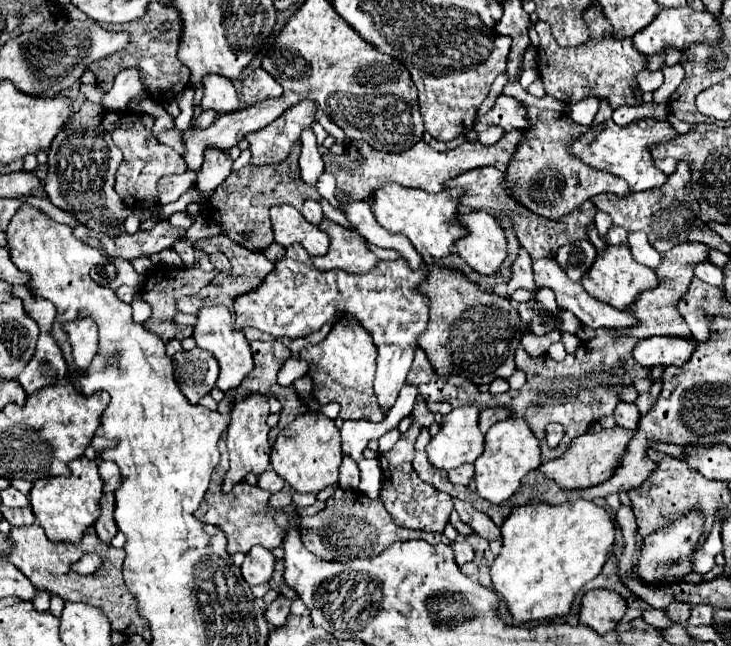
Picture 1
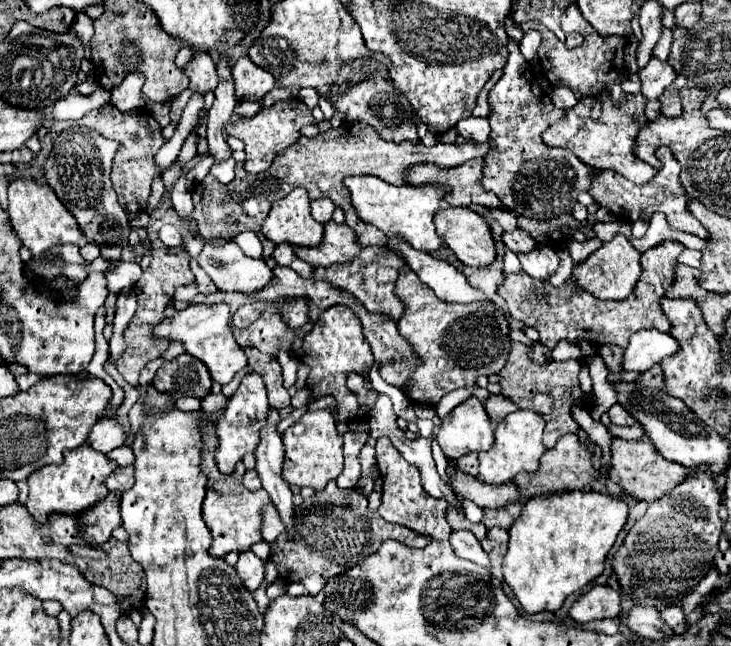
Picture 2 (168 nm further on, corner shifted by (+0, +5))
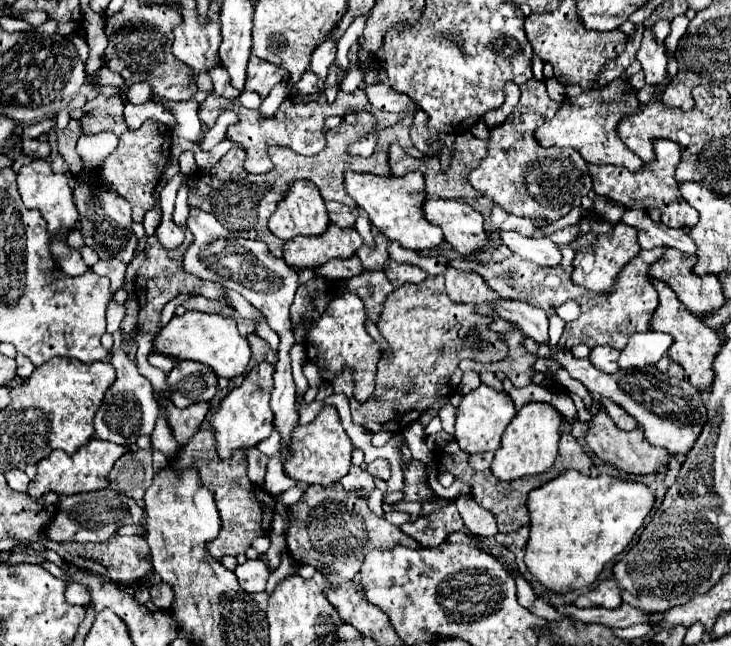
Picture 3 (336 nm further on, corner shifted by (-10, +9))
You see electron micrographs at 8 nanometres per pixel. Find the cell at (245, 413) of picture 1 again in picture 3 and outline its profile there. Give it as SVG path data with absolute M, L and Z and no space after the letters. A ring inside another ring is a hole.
M267 360L259 362L259 366L255 366L245 376L243 384L233 388L223 398L219 408L211 414L211 426L215 430L215 448L217 448L219 458L227 458L237 448L247 450L251 446L257 446L261 440L269 438L269 434L273 430L273 420L275 420L275 416L271 412L271 406L269 406L271 388L273 388L271 372L273 372L273 366Z

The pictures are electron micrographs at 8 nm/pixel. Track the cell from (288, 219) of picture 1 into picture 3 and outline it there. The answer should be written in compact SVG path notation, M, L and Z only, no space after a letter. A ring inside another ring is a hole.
M295 180L269 218L269 230L281 240L291 240L299 234L321 234L327 226L329 216L325 212L325 202L317 186L309 180Z

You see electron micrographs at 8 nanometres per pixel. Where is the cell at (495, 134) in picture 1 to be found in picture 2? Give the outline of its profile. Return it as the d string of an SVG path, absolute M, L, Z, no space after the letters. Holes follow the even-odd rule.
M469 116L469 118L461 120L455 128L457 128L457 132L461 136L471 138L473 142L487 142L489 140L489 134L491 134L491 126L489 126L489 120L487 118Z

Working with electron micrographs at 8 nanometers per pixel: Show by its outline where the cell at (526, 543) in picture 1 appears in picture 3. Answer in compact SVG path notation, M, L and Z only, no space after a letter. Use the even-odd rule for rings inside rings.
M569 470L529 492L531 536L525 564L531 574L557 594L591 586L603 566L621 554L633 540L655 504L655 494L641 482L613 478L609 474L583 476Z

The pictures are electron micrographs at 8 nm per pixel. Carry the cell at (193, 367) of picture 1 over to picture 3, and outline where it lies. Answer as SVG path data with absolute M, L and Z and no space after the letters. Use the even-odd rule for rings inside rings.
M189 360L177 362L167 376L171 402L177 408L187 408L197 402L209 402L217 392L217 376L211 368Z

